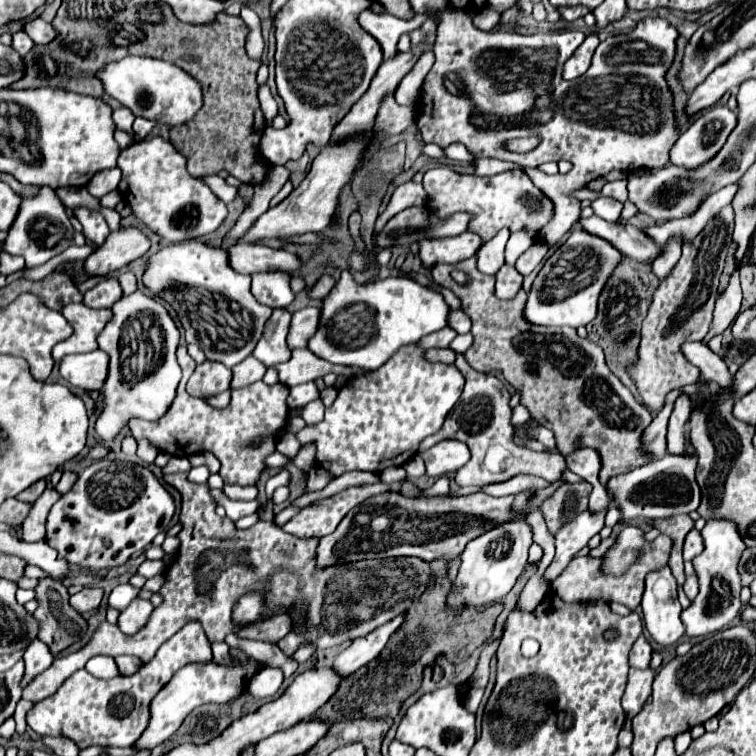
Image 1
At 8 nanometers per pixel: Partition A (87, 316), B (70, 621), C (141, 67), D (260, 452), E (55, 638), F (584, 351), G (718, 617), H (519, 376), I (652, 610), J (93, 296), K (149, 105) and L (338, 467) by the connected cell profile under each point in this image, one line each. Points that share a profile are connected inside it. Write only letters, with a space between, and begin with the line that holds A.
A
B E
C K
D
F H
G
I
J
L

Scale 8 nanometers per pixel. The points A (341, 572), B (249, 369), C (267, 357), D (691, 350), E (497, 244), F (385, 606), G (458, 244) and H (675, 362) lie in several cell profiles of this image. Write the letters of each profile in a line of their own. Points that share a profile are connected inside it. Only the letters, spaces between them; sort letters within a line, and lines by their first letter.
A F
B
C
D
E
G
H

